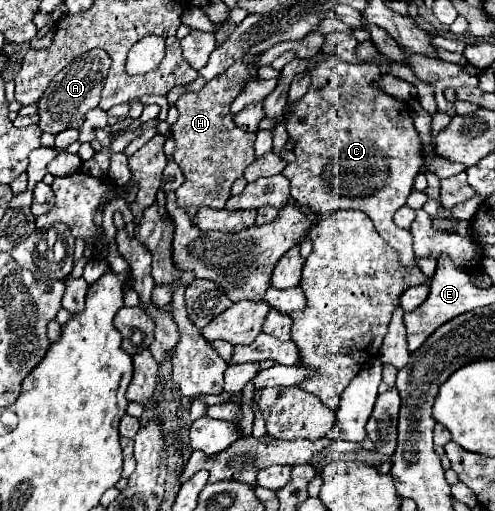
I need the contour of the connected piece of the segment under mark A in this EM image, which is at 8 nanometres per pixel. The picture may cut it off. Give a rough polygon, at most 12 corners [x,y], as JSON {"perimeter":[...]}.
{"perimeter":[[93,49],[61,69],[39,101],[45,133],[81,129],[111,59]]}

